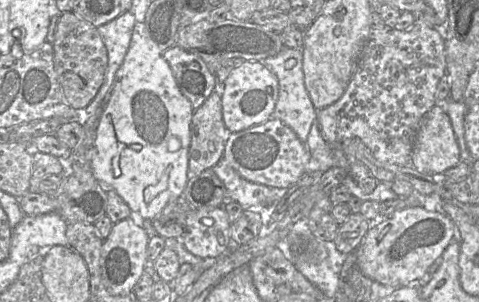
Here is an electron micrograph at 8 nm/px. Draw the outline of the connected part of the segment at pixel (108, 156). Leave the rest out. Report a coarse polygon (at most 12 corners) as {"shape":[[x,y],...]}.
{"shape":[[145,22],[91,168],[146,221],[184,195],[193,113]]}

